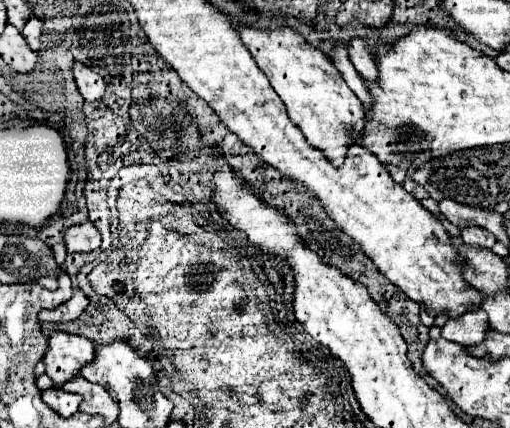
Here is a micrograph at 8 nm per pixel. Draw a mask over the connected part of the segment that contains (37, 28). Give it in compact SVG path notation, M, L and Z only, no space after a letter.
M31 17L25 27L23 27L23 37L27 39L29 47L33 51L39 51L41 49L41 33L43 33L43 21L39 17Z

